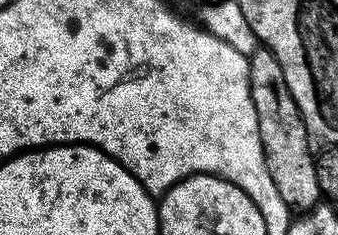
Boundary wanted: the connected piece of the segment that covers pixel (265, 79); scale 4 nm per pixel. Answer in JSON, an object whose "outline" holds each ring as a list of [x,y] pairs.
{"outline":[[[259,47],[259,52],[250,52],[248,59],[250,61],[250,93],[252,94],[253,105],[256,106],[256,122],[260,130],[260,142],[264,150],[264,162],[268,166],[268,174],[276,186],[276,191],[280,193],[280,198],[295,213],[301,214],[309,212],[320,202],[322,191],[318,185],[318,165],[316,163],[315,153],[310,153],[310,144],[312,137],[306,131],[304,118],[288,90],[288,82],[284,82],[284,70],[280,62],[270,53],[269,48]]]}

